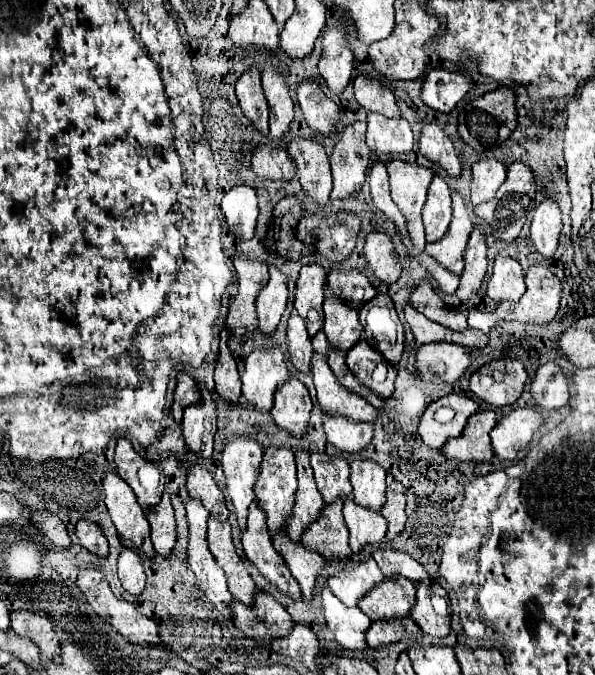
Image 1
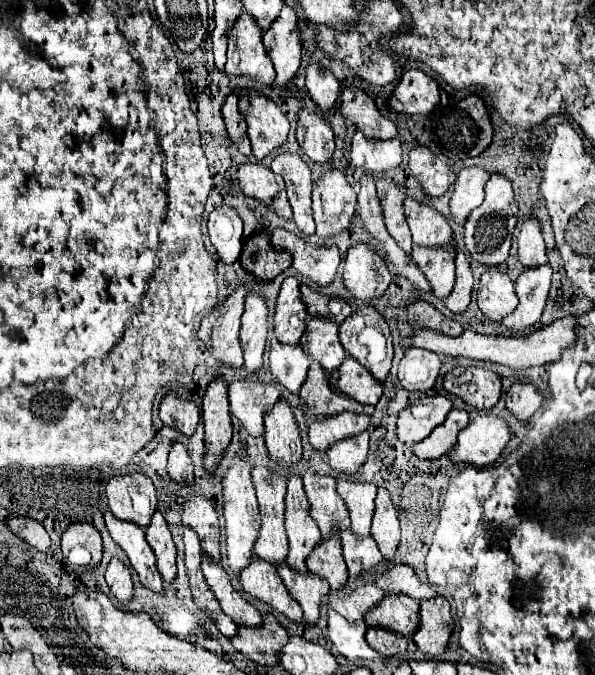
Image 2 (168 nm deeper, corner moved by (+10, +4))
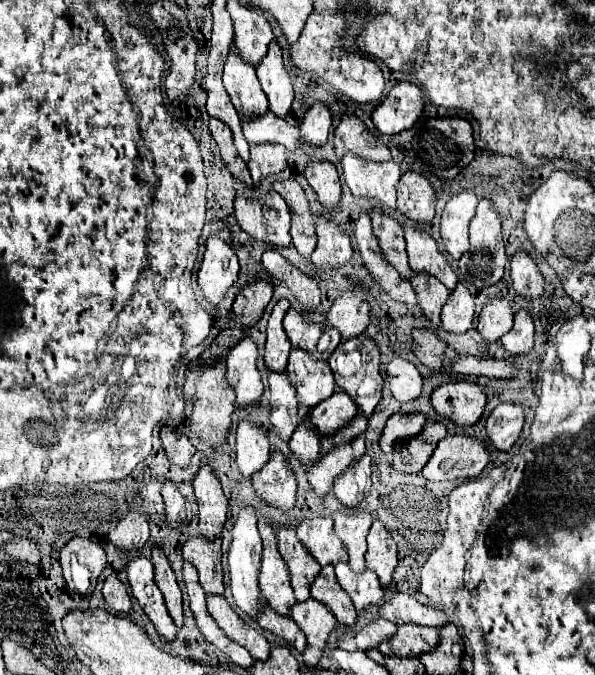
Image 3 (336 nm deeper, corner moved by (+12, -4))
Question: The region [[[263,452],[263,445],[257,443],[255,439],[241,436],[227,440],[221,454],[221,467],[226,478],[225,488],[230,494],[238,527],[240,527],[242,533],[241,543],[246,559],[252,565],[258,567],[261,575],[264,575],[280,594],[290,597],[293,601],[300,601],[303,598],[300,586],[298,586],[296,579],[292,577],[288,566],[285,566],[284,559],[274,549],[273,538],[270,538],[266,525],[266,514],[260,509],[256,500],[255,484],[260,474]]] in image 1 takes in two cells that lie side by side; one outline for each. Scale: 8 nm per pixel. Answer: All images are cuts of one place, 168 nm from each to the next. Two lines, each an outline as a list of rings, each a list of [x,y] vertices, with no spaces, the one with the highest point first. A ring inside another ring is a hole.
[[[232,437],[225,442],[221,467],[226,478],[225,488],[230,494],[240,532],[247,527],[249,508],[256,500],[255,484],[260,474],[263,445],[248,437]]]
[[[257,500],[249,508],[247,527],[241,534],[242,548],[246,559],[258,567],[261,575],[270,581],[276,590],[293,601],[303,598],[300,586],[292,577],[284,559],[276,552],[273,538],[270,538],[266,525],[266,514],[260,509]]]

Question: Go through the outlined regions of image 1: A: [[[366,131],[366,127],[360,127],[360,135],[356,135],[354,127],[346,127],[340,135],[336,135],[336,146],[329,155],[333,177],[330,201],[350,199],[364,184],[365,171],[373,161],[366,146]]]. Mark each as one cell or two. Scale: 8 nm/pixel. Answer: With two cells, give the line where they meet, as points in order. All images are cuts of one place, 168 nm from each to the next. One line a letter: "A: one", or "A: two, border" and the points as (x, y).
A: one

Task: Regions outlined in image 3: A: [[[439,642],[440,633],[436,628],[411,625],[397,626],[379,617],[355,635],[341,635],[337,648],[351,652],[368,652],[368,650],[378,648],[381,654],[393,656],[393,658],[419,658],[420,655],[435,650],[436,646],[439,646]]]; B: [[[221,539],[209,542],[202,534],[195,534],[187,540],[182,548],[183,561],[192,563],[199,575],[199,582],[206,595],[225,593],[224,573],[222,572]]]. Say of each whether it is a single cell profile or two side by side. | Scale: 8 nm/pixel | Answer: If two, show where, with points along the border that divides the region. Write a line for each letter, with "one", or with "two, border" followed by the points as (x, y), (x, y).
A: two, border (397, 626), (396, 633), (376, 647)
B: one

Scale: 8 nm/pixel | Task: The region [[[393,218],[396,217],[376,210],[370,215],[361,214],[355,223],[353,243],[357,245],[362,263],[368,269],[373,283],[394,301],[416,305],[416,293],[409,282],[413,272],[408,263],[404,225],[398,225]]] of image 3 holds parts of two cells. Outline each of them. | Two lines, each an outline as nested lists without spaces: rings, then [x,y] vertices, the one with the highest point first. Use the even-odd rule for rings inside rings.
[[[374,210],[371,214],[372,232],[378,242],[381,254],[397,271],[401,280],[409,282],[413,272],[409,267],[404,225],[398,225],[389,214]]]
[[[361,214],[356,220],[354,239],[360,251],[362,263],[368,269],[373,283],[377,284],[389,298],[396,302],[408,305],[416,305],[416,293],[410,282],[405,282],[397,275],[396,269],[388,263],[372,232],[371,217],[369,214]]]

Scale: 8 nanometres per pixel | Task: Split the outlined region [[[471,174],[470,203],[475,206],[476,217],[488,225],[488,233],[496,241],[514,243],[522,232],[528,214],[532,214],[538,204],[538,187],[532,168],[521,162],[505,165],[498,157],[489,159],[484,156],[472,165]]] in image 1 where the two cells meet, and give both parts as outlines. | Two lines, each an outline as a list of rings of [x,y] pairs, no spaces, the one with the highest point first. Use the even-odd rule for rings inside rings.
[[[484,156],[472,165],[471,174],[470,203],[478,206],[494,199],[498,188],[506,180],[507,166],[498,157],[489,159]]]
[[[525,163],[507,164],[506,180],[498,188],[498,192],[492,201],[480,203],[474,207],[476,217],[480,217],[488,225],[488,233],[502,243],[514,243],[520,236],[522,228],[528,219],[528,214],[532,214],[537,207],[538,199],[536,193],[538,187],[535,185],[534,172],[530,166]]]

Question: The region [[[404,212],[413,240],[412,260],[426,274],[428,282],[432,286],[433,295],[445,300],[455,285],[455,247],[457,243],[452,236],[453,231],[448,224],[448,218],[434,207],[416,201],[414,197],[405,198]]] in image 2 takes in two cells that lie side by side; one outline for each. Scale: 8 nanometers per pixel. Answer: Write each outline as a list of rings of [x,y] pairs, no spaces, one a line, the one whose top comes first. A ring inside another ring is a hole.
[[[406,197],[404,212],[413,244],[425,247],[447,246],[453,238],[448,218],[434,207],[422,204],[414,197]]]
[[[451,238],[447,246],[425,247],[413,244],[411,250],[414,260],[421,271],[426,274],[433,295],[445,300],[455,285],[455,247],[456,241]]]

